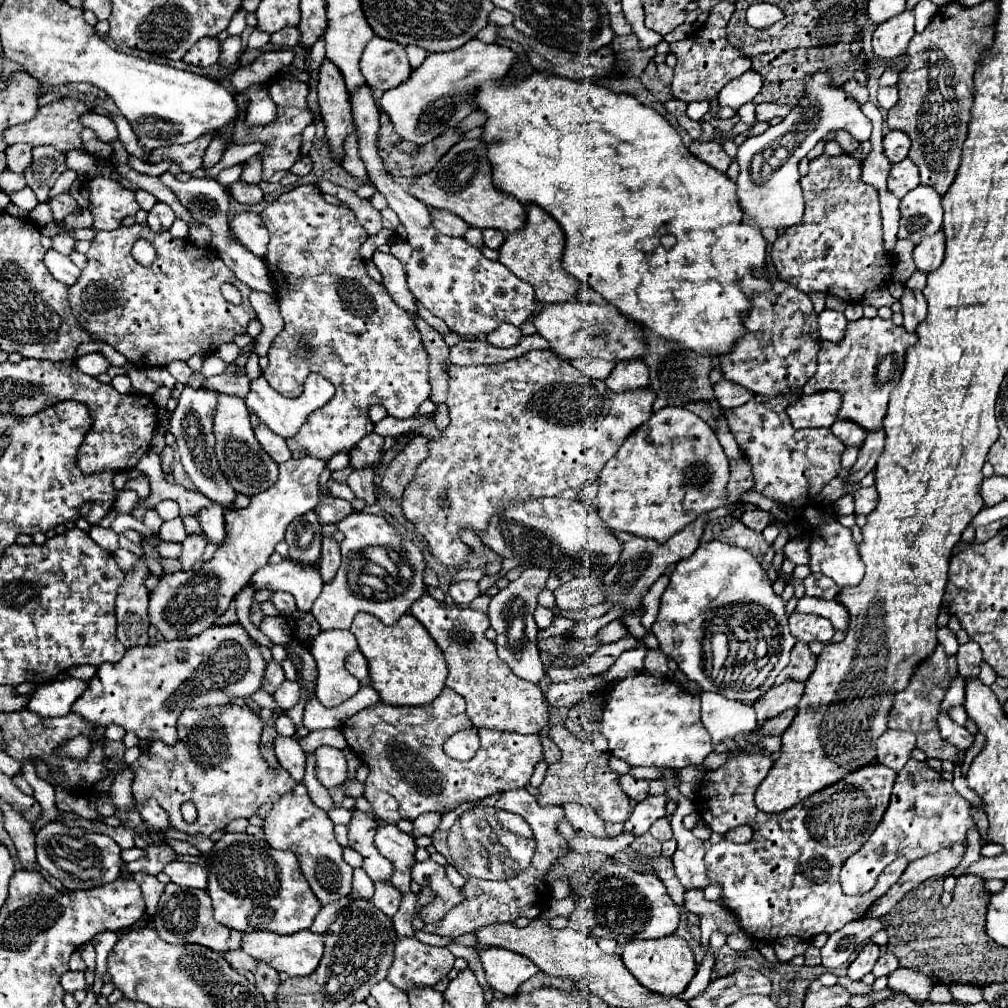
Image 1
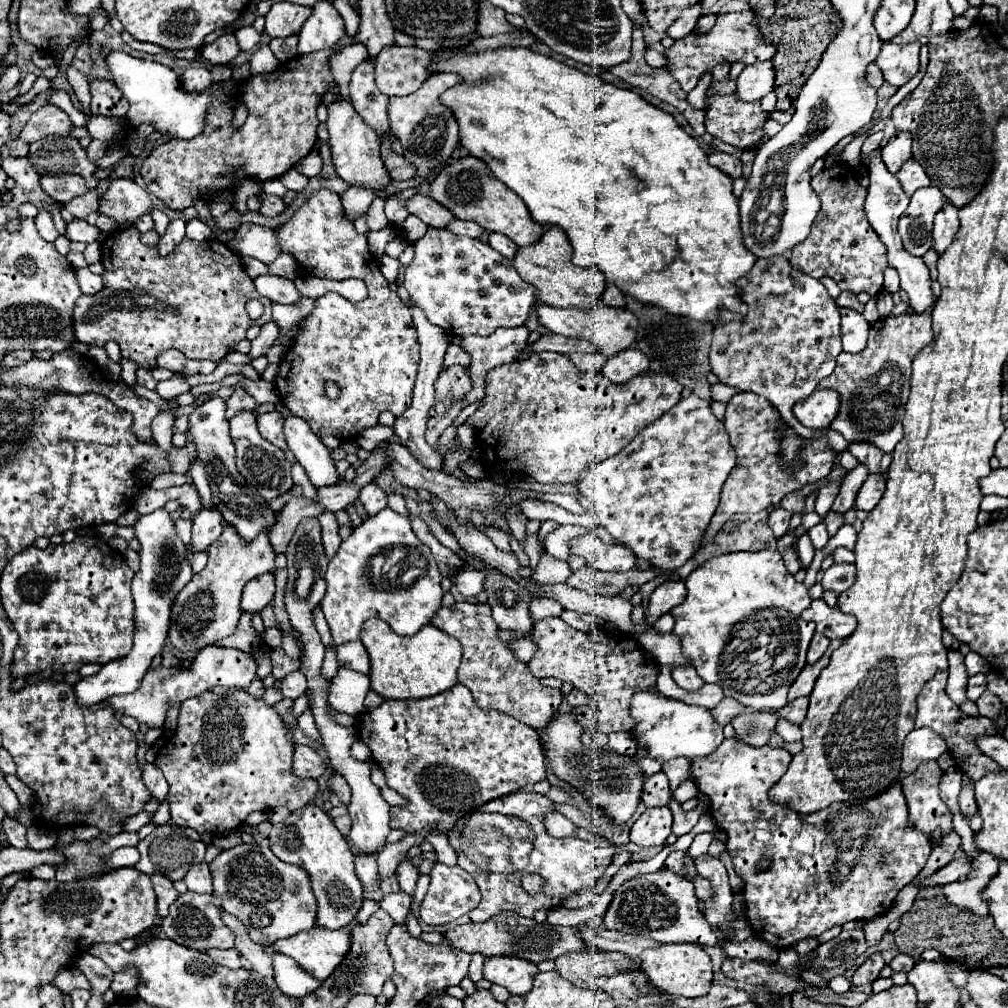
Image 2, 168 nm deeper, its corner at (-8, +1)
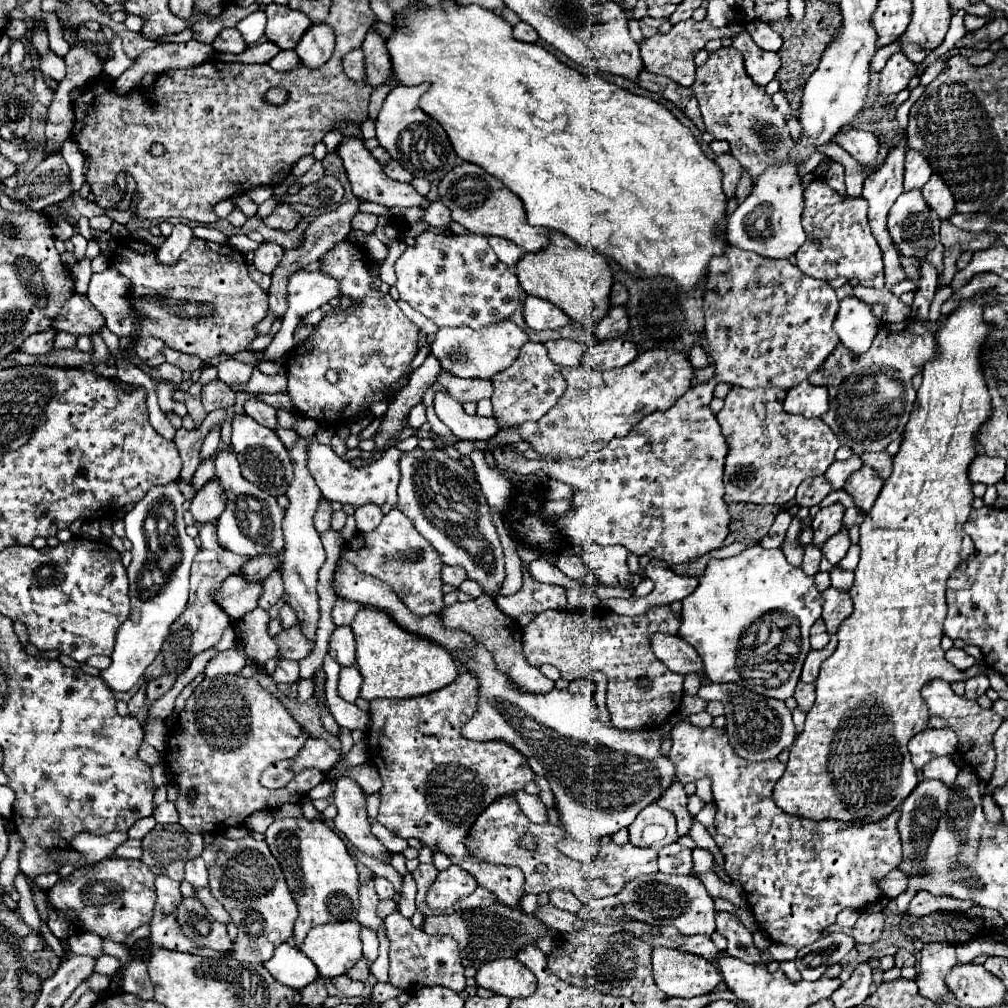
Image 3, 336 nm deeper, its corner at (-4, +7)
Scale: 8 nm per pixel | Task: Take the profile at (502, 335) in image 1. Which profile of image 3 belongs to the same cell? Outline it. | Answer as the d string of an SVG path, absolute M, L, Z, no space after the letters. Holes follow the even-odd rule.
M503 320L491 326L485 326L485 330L473 330L469 326L457 326L457 328L439 328L435 334L435 340L431 344L431 352L437 354L443 370L453 372L461 378L491 378L493 374L509 368L521 346L527 342L527 334L523 328L513 324L511 320Z

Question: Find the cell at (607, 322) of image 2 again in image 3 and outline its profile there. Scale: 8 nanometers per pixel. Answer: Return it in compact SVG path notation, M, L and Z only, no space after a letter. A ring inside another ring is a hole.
M527 296L525 306L523 306L523 316L525 316L527 326L533 330L553 330L553 328L571 324L571 320L561 308L537 296Z

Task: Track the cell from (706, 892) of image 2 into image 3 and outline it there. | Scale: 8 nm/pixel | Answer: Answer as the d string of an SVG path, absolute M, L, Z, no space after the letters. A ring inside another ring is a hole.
M669 844L659 852L659 870L665 874L691 874L691 850L679 844Z

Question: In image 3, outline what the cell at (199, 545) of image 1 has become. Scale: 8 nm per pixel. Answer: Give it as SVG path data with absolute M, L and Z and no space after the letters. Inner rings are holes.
M211 480L201 490L197 490L195 498L191 500L191 514L197 520L197 526L203 526L217 520L221 510L225 510L225 494L219 482Z

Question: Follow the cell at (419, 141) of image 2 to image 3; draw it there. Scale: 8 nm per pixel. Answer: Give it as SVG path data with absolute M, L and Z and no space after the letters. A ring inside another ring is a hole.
M429 82L417 84L417 86L401 84L393 88L389 96L385 98L385 104L377 118L377 138L379 138L379 144L391 154L391 158L401 162L403 168L409 170L415 178L427 176L429 182L439 182L457 164L457 156L441 124L419 108L419 98L427 88L429 88Z

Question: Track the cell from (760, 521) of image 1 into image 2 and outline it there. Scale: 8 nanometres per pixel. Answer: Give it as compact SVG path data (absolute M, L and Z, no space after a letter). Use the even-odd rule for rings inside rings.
M773 508L773 510L771 510L771 514L769 514L769 526L771 526L775 538L781 538L781 536L787 534L791 516L793 516L793 514L787 512L787 510L783 510L783 508Z

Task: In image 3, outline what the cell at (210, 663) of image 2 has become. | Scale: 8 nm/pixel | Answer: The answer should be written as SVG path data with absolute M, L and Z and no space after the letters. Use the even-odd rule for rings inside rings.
M235 648L217 652L205 666L203 674L213 678L213 676L225 676L225 674L239 674L245 666L243 654L239 654Z

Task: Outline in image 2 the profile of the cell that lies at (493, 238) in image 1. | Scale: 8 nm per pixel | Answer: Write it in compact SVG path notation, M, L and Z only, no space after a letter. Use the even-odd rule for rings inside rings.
M489 234L489 246L495 248L497 252L501 252L509 260L513 260L513 256L517 252L517 244L503 234Z

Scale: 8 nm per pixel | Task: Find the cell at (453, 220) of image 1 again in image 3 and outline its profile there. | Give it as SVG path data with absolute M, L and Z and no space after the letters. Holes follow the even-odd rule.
M343 136L343 140L339 142L337 146L337 154L339 158L343 160L343 166L345 166L345 172L347 172L347 178L351 182L351 190L355 196L367 200L367 202L377 202L377 204L383 204L383 206L399 206L399 208L427 208L431 202L421 196L411 184L407 182L393 182L379 166L377 158L373 158L371 150L365 146L365 142L361 138L355 138L355 136Z

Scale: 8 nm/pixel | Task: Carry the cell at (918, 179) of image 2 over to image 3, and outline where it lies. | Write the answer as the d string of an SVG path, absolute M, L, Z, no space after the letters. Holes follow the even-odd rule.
M907 150L905 156L905 192L913 190L913 188L923 188L929 178L931 178L931 166L925 162L925 158L921 154L917 154L915 150Z

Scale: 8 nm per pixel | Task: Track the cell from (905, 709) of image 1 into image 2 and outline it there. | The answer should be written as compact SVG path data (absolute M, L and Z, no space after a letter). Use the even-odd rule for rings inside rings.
M937 672L921 690L919 698L917 698L917 720L915 726L927 726L931 730L935 730L937 734L941 734L947 740L947 748L953 754L957 766L961 768L961 772L965 772L973 782L981 780L981 776L985 776L987 772L999 772L1001 768L997 766L995 760L989 760L989 756L985 756L979 746L977 746L977 738L979 736L991 736L997 734L997 726L983 716L967 716L961 712L961 708L945 694L945 682L947 682L947 672Z

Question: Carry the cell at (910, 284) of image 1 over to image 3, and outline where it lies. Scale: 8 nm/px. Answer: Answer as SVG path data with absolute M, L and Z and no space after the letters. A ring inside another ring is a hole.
M903 320L897 324L883 324L871 348L865 354L853 354L845 346L837 346L809 382L827 386L829 410L823 416L827 426L835 432L841 444L849 446L855 454L881 452L889 442L903 434L915 402L911 378L933 358L935 338L927 322Z

